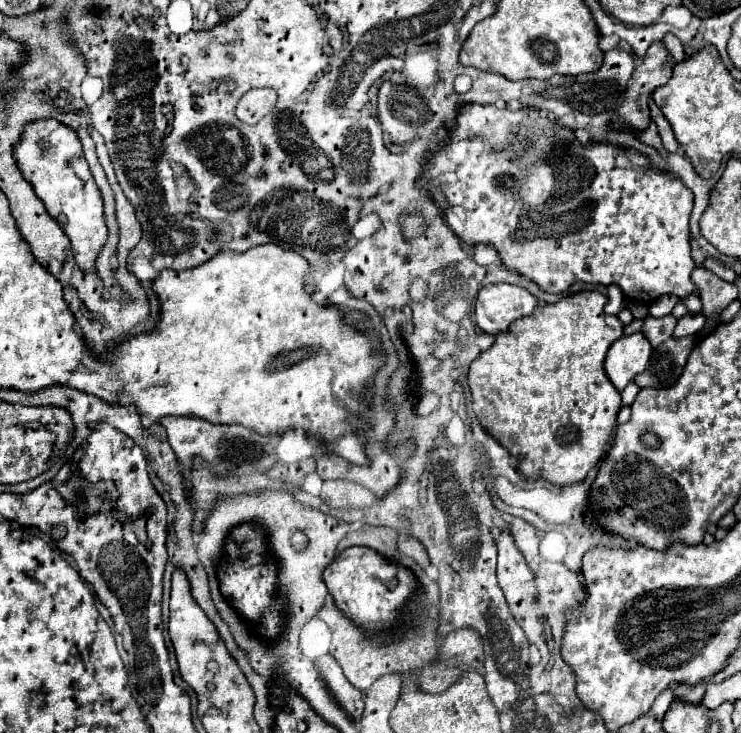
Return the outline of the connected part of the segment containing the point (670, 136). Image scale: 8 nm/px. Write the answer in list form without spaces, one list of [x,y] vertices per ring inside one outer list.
[[[650,99],[650,115],[652,115],[652,121],[658,125],[658,133],[660,133],[660,137],[662,137],[662,143],[664,143],[664,147],[668,149],[668,151],[678,151],[678,143],[676,143],[676,139],[674,139],[674,133],[672,133],[672,129],[670,129],[670,123],[662,117],[662,113],[660,113],[660,109],[652,103],[652,99]]]

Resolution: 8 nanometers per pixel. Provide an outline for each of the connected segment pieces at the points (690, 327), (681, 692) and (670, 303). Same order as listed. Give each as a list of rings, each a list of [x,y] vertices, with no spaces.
[[[686,313],[682,319],[678,319],[678,325],[674,329],[674,337],[688,337],[696,335],[704,325],[702,313]]]
[[[702,681],[702,683],[696,683],[696,685],[678,685],[674,693],[676,693],[678,699],[700,703],[704,693],[706,693],[706,685],[708,685],[708,681]]]
[[[658,297],[648,305],[648,315],[652,317],[664,317],[670,315],[672,307],[678,303],[678,297]]]

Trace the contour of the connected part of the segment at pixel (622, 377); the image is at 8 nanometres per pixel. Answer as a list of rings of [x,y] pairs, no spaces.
[[[642,333],[622,335],[610,349],[604,361],[604,369],[612,385],[622,391],[634,375],[642,373],[648,365],[652,347]]]

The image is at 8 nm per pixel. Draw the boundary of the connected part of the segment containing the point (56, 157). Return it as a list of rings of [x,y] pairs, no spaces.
[[[56,119],[30,123],[16,145],[16,161],[24,179],[34,187],[36,197],[44,203],[50,217],[68,235],[78,267],[82,271],[94,271],[96,257],[108,239],[108,227],[104,221],[102,195],[92,179],[88,163],[84,161],[76,131]]]

